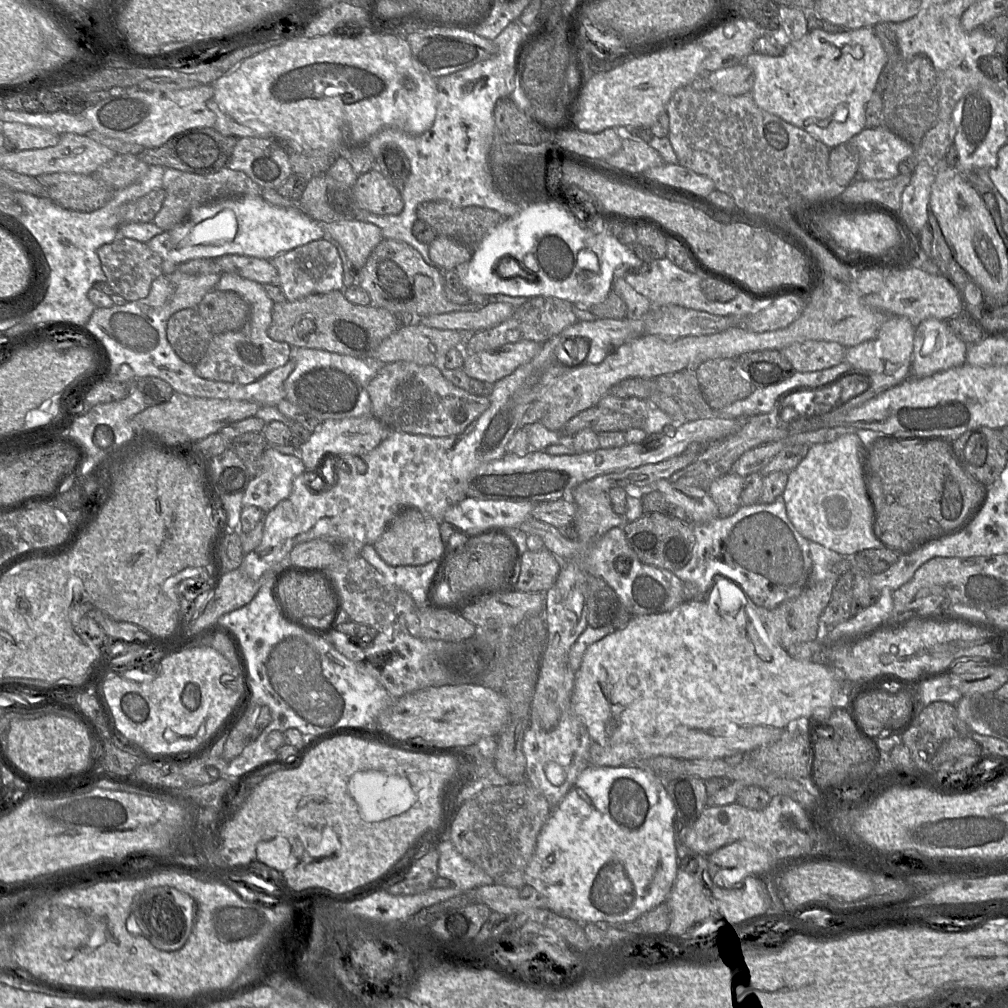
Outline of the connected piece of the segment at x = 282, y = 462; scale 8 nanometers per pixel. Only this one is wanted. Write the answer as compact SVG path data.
M268 446L262 455L261 473L253 477L244 491L242 505L271 511L291 494L294 479L305 471L300 457L282 454Z

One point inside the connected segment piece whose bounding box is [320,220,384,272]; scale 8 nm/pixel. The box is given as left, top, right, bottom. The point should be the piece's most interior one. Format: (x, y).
(358, 239)

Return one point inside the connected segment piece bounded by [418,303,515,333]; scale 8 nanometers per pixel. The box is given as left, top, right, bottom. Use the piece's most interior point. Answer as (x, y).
(492, 314)

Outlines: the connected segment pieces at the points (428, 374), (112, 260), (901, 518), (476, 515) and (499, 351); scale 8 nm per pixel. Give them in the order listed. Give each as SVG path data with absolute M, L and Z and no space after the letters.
M408 361L383 364L368 384L373 415L390 431L434 437L458 435L489 407L486 396L460 389L447 380L440 369L442 361L420 365Z
M118 237L112 243L98 249L101 267L107 282L115 294L127 302L145 298L156 277L162 275L163 259L153 251L147 243L142 243L126 237Z
M879 438L869 449L867 493L874 508L873 532L884 546L905 554L929 540L955 532L984 502L985 485L959 463L953 445L941 438Z
M466 497L448 508L443 521L454 525L468 536L498 532L508 536L504 528L519 528L538 503L484 500Z
M533 341L506 344L466 357L462 369L470 378L494 384L531 361L541 346L542 343Z

